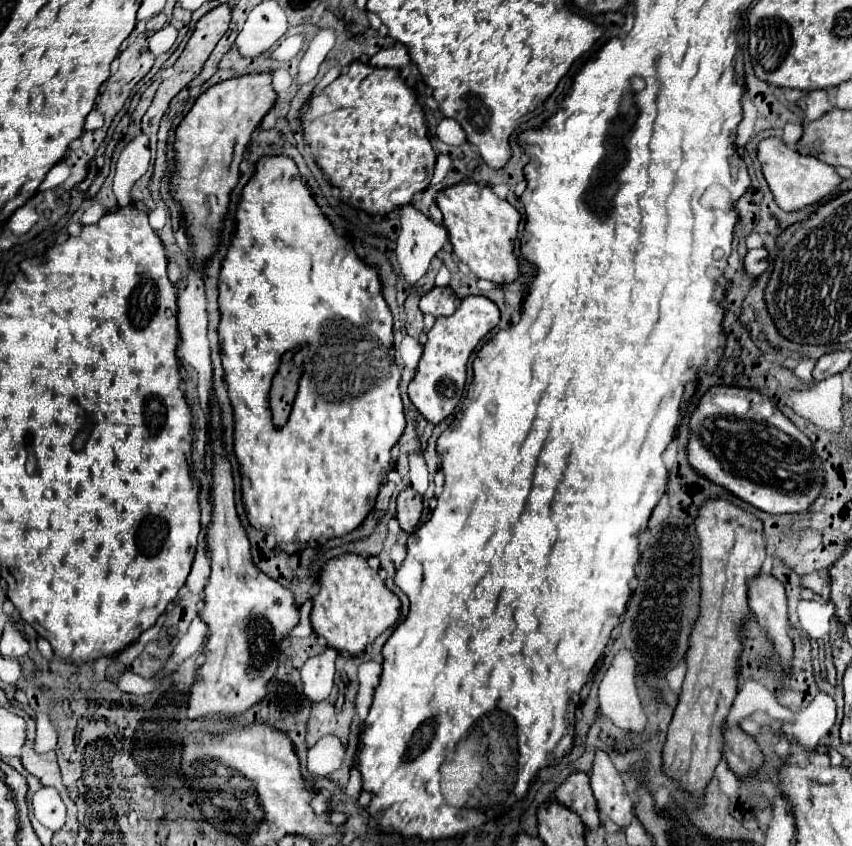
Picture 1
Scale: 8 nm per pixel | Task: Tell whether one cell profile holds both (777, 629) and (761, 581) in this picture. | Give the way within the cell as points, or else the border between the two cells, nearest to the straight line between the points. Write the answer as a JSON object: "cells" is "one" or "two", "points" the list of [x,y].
{"cells":"one","points":[[780,610]]}

